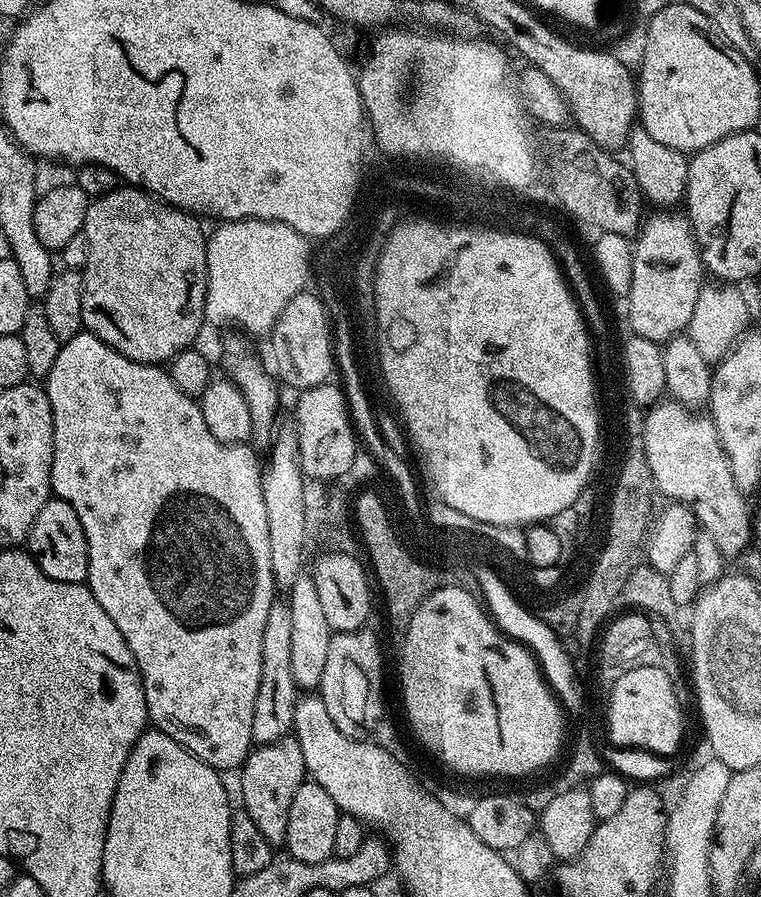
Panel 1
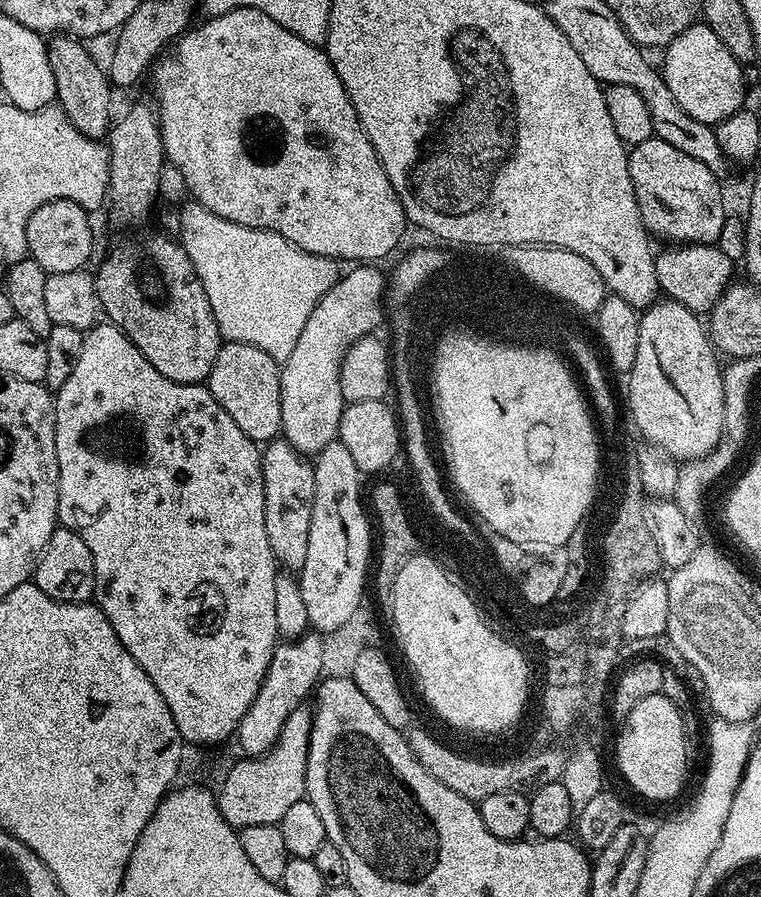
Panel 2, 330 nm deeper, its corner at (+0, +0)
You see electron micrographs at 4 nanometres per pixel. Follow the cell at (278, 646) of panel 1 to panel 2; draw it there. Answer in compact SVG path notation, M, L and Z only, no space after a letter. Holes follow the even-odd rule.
M277 438L268 441L260 457L260 465L266 498L266 538L270 538L270 550L281 569L299 573L310 546L310 518L314 514L313 461L304 453L295 452L287 440Z

